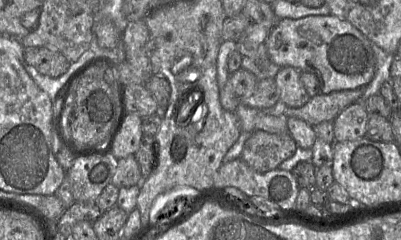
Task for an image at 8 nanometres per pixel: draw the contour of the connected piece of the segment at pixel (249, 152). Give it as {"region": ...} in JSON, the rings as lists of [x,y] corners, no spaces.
{"region":[[[255,130],[245,141],[241,159],[257,172],[267,172],[279,167],[293,156],[297,144],[289,132],[269,133]]]}

